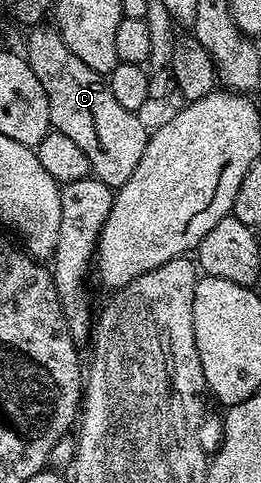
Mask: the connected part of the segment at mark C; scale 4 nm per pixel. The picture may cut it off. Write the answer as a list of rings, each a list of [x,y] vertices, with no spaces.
[[[41,23],[28,30],[29,38],[25,41],[23,56],[31,71],[35,71],[35,79],[39,79],[49,100],[49,124],[67,135],[67,139],[71,139],[71,143],[87,155],[96,180],[110,187],[119,187],[131,179],[131,171],[135,171],[139,159],[143,159],[150,130],[145,129],[137,113],[115,103],[108,80],[102,74],[91,71],[91,67],[87,67],[87,63],[83,63],[79,55],[74,55],[67,43],[63,43],[56,28],[47,24]]]

